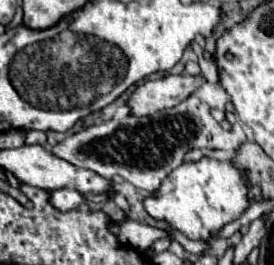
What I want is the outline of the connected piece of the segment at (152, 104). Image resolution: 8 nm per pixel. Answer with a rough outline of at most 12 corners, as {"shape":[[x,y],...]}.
{"shape":[[197,76],[149,80],[133,92],[131,114],[173,108],[207,80]]}

